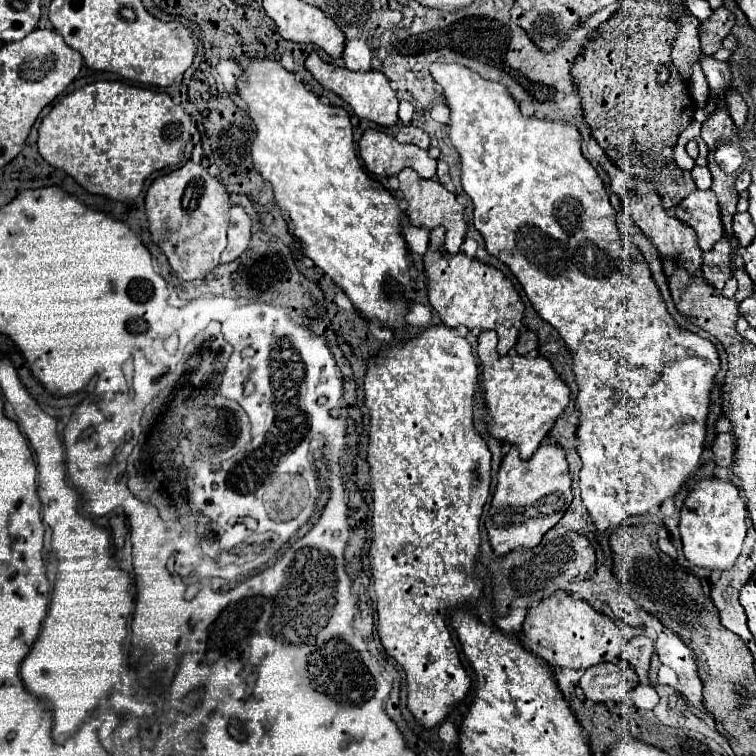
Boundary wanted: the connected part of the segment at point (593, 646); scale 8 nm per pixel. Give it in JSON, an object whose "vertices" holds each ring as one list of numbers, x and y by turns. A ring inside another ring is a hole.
{"vertices":[[566,592,552,594,550,598,544,598,538,606,530,608,522,624,522,636,526,648,544,658,550,666,572,670,586,670,602,662,616,664,622,660,626,644,614,620,610,620,606,614,596,612,584,600,572,600]]}

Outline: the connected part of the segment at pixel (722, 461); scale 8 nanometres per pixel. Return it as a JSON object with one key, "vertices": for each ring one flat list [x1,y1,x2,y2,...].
{"vertices":[[718,434,712,442,714,462,718,466,730,466,734,456,734,436,732,434]]}

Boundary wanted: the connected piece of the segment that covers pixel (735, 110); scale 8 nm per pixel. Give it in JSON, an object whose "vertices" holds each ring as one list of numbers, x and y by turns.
{"vertices":[[730,90,726,94,726,106,728,106,728,112,730,112,736,128,744,128,746,116,748,116,748,106,746,106,744,98,736,90]]}

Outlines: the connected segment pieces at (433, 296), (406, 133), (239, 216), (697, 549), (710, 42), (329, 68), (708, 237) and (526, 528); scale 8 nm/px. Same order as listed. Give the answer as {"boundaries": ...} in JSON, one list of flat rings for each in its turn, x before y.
{"boundaries":[[[444,228,432,230,428,250,424,254,424,272,428,282,428,300,450,328,466,326,468,330,494,330,498,334,498,352,506,356,514,346,522,328,524,302,514,284,494,266,466,258,462,252,444,252]],[[414,124,402,126,400,132,396,134,396,140,402,142,402,144,416,144,416,146,422,148,422,150,428,150,428,148,430,148,430,138,428,138,428,134,426,134,424,130,416,128]],[[232,206,230,228,228,228,228,246,220,258,222,264,228,264,242,256,242,252,248,248,248,242,250,242,250,228,252,228,252,220,244,212,244,208]],[[702,478,694,484,680,510,680,534,684,556,696,566,712,570,728,570,734,566,746,536,746,506,738,488,728,480]],[[726,8,714,10,714,14,700,24,700,44,702,52,712,56,722,48,722,40,730,34,734,26,734,14]],[[312,52,306,58,306,70,318,80,318,84,336,96,340,96,346,104,352,106,354,114,360,118,366,118,370,122,376,122,380,126,394,126,398,120,398,98,392,90,388,78,382,72,352,72,334,64,326,64,320,60,316,52]],[[696,190,688,198,684,198,676,208,670,210,670,216,682,220,690,228,694,228,698,236,698,248,702,252,710,250,718,238,722,238,722,220,720,206,714,198,712,190]],[[546,444,536,450,530,462,524,462,518,450,512,446,504,456,496,478,498,484,486,518,486,530,494,556,504,556,514,548,538,546,544,534,560,522,572,502,572,474,564,450,558,444]]]}

